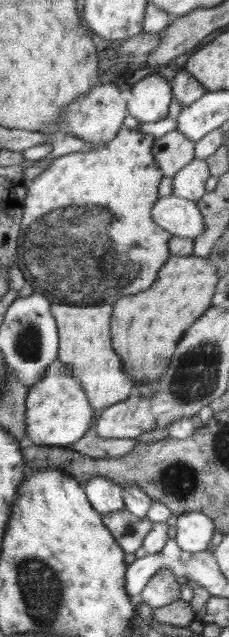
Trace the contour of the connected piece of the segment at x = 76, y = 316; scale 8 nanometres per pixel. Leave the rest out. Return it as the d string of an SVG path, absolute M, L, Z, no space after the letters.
M70 303L63 304L53 304L52 305L52 314L55 314L56 322L59 323L59 359L60 362L67 364L71 367L71 373L75 375L76 379L82 383L84 388L87 390L88 399L91 400L91 406L98 408L108 408L110 406L116 405L120 400L124 401L128 399L128 394L130 394L130 388L134 386L134 379L132 379L132 375L128 375L128 373L124 373L122 371L122 359L120 359L120 355L114 351L114 347L112 347L112 339L110 334L110 320L112 320L112 304L102 303L99 305L88 306L88 305L73 305Z

